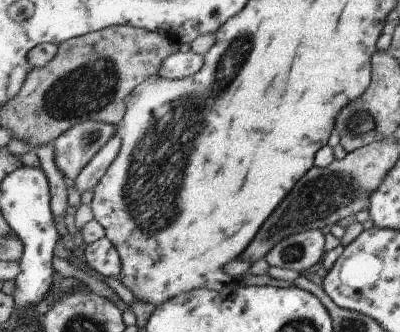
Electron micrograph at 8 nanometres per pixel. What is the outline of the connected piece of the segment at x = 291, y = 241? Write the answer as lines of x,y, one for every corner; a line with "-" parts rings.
319,229
294,233
275,243
264,260
269,266
287,268
298,274
322,258
324,241

